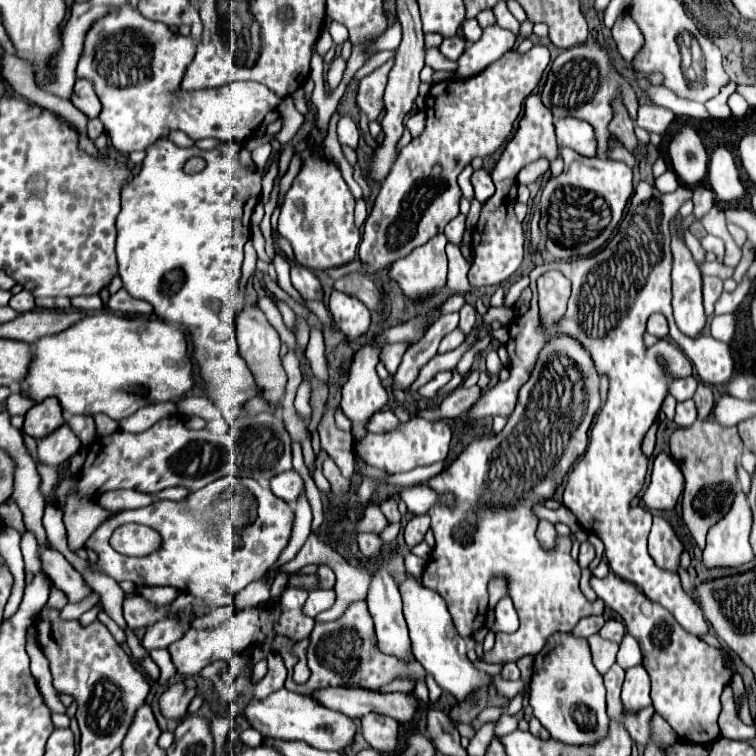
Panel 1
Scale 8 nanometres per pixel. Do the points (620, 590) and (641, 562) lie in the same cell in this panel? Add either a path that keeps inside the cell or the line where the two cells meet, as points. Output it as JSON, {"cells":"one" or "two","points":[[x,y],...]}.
{"cells":"two","points":[[611,572],[623,579],[623,581],[632,583],[635,587],[641,589],[649,599],[659,602],[672,613]]}

